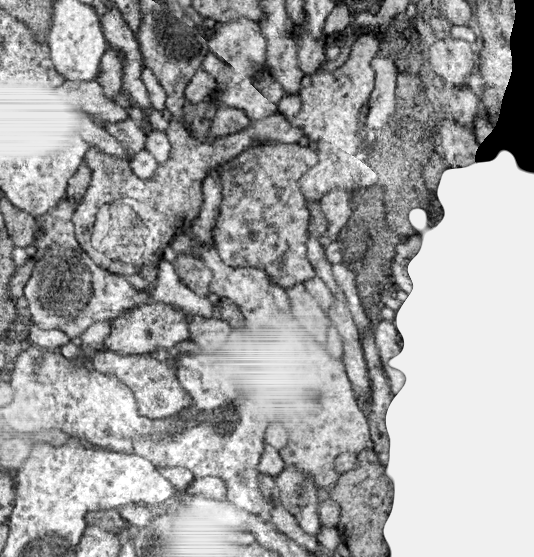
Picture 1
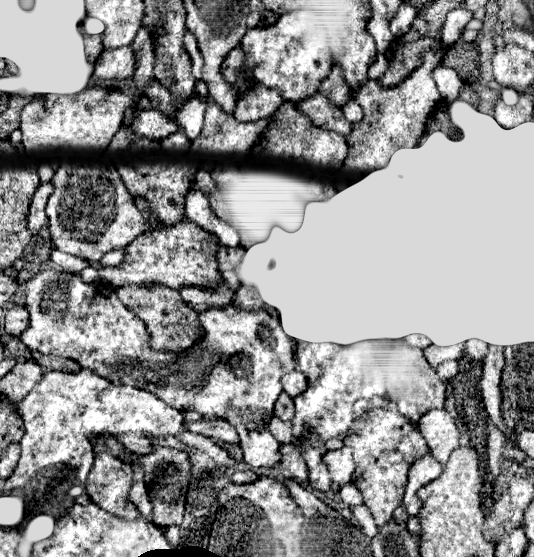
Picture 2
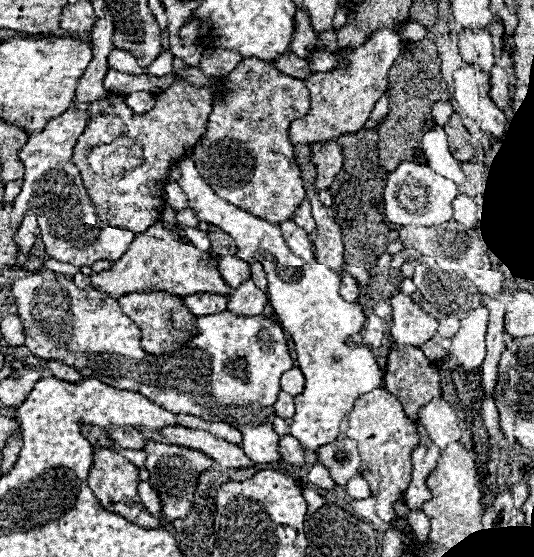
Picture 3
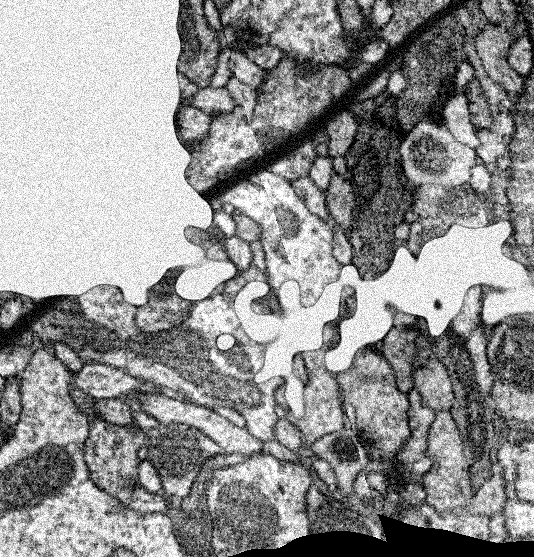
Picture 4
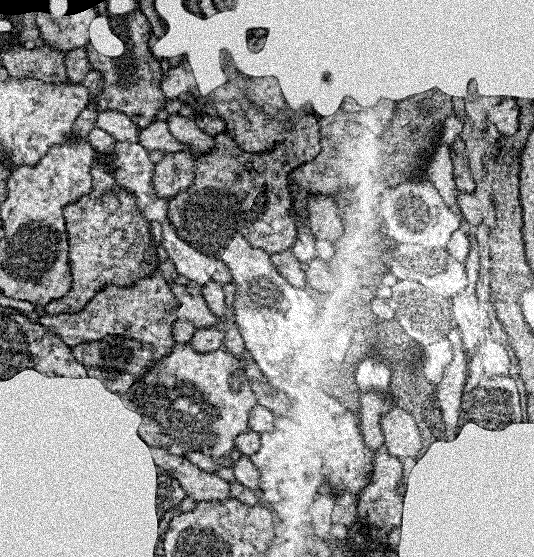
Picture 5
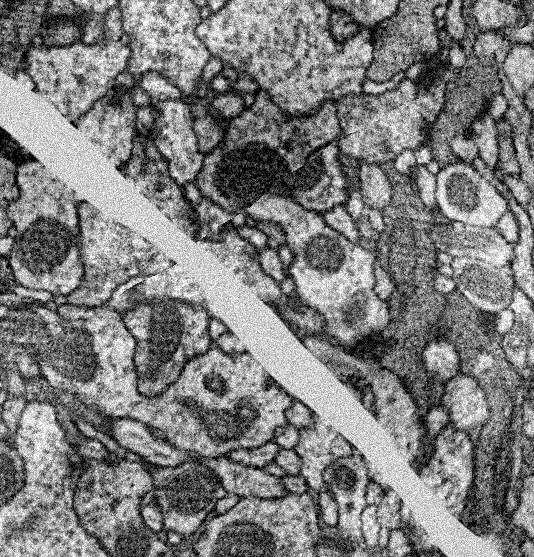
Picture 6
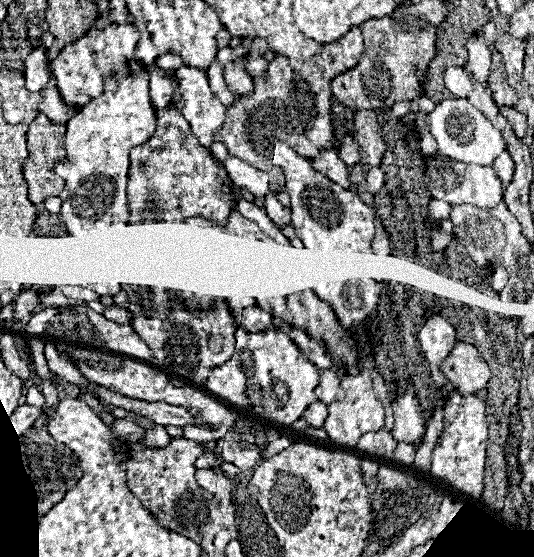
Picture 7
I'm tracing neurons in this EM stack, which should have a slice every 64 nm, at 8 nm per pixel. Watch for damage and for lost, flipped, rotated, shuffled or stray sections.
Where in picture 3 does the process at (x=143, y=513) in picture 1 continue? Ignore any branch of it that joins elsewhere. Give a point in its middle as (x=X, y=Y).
(x=129, y=439)

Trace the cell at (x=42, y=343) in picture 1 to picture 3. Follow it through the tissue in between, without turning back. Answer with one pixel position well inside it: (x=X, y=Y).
(x=58, y=267)

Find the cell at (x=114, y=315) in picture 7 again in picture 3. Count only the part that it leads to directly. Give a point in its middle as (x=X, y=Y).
(x=183, y=264)

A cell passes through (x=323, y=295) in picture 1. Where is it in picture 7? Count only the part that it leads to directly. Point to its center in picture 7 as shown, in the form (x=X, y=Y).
(x=349, y=152)

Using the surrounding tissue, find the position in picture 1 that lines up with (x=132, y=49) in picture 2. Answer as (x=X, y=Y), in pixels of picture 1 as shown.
(x=92, y=79)

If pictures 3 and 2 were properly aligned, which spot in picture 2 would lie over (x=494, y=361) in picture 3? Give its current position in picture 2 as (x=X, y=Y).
(x=495, y=367)

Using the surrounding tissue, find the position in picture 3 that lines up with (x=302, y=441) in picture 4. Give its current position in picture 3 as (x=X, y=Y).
(x=299, y=452)

